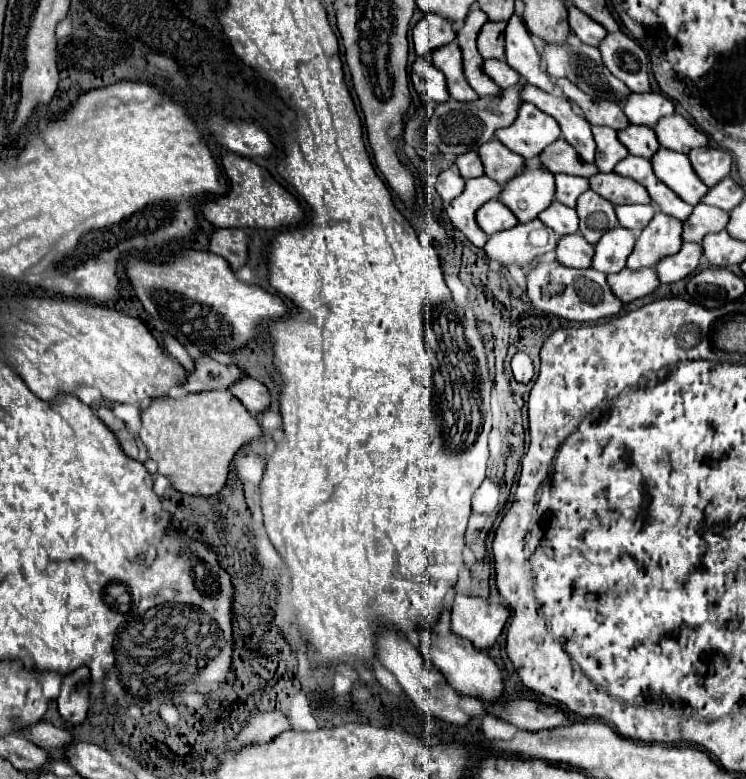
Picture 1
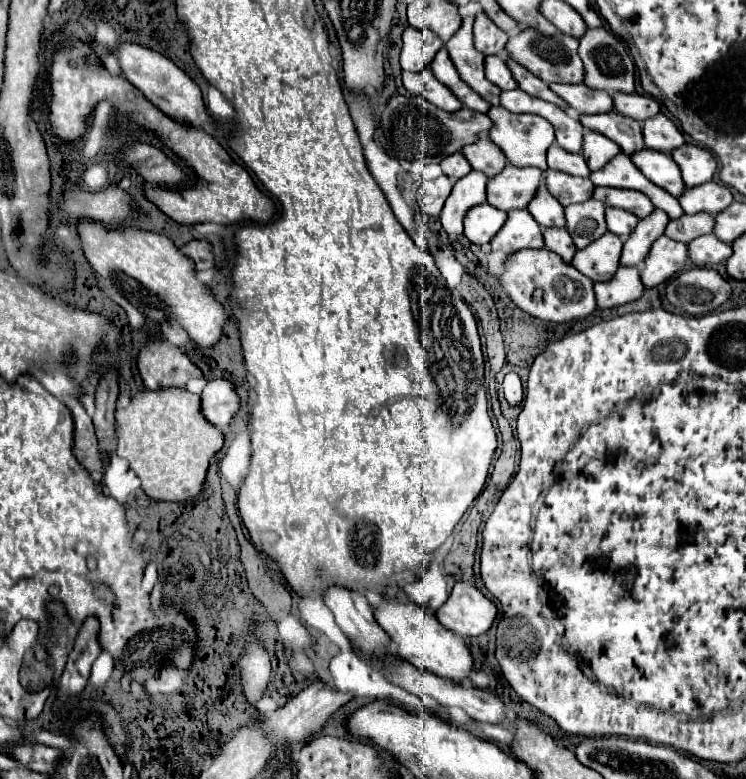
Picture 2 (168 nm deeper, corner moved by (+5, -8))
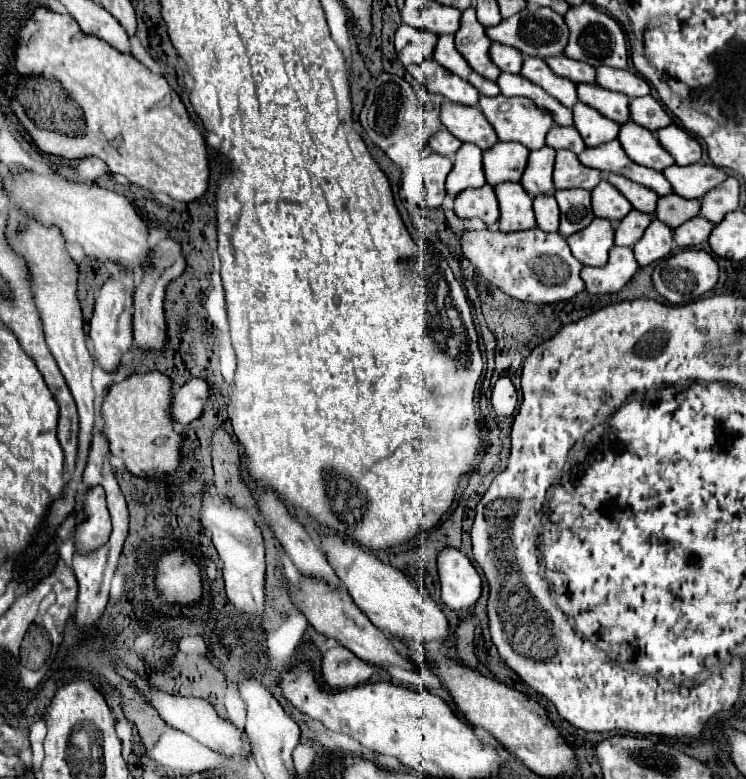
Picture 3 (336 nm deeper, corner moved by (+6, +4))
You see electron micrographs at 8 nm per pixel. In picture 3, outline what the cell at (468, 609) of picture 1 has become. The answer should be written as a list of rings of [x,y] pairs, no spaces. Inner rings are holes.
[[[444,549],[438,555],[438,573],[440,573],[440,585],[442,585],[442,595],[440,601],[452,609],[452,611],[472,611],[482,595],[482,579],[470,559],[458,551],[458,549]]]

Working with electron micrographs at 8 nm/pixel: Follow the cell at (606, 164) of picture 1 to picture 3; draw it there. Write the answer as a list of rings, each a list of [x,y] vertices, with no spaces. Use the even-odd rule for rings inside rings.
[[[580,101],[574,105],[574,127],[582,135],[586,147],[598,147],[602,143],[614,141],[620,131],[620,125],[616,121],[602,117],[596,109]]]

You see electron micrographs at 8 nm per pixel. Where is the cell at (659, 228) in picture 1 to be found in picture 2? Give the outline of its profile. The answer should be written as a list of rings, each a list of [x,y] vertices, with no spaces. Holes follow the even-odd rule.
[[[655,209],[649,217],[641,219],[631,233],[631,237],[623,243],[623,253],[621,253],[621,263],[629,267],[639,267],[643,259],[647,257],[653,241],[663,235],[663,229],[667,227],[667,213],[661,213]]]

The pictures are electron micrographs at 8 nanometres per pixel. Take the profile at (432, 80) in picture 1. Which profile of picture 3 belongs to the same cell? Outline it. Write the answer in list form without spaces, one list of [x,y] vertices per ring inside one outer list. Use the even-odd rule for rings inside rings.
[[[428,57],[426,61],[422,61],[418,65],[408,65],[406,71],[412,73],[426,87],[428,93],[440,93],[452,103],[476,105],[476,101],[480,97],[480,93],[470,83],[456,77],[442,65],[438,65],[432,57]]]

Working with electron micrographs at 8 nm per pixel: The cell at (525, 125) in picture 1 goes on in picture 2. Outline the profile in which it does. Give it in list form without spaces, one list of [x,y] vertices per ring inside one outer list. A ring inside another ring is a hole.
[[[491,107],[487,115],[493,121],[489,137],[505,153],[505,157],[509,159],[511,165],[515,165],[515,167],[539,167],[543,171],[547,169],[545,151],[555,141],[555,133],[553,133],[551,123],[547,123],[539,115],[517,115],[517,113],[503,109],[503,107]]]

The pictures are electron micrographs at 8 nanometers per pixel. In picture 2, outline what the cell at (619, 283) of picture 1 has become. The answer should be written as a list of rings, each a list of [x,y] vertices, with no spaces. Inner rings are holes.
[[[621,265],[611,281],[595,283],[593,289],[595,289],[599,309],[607,309],[607,307],[619,307],[619,305],[639,299],[645,287],[641,283],[637,267]]]

